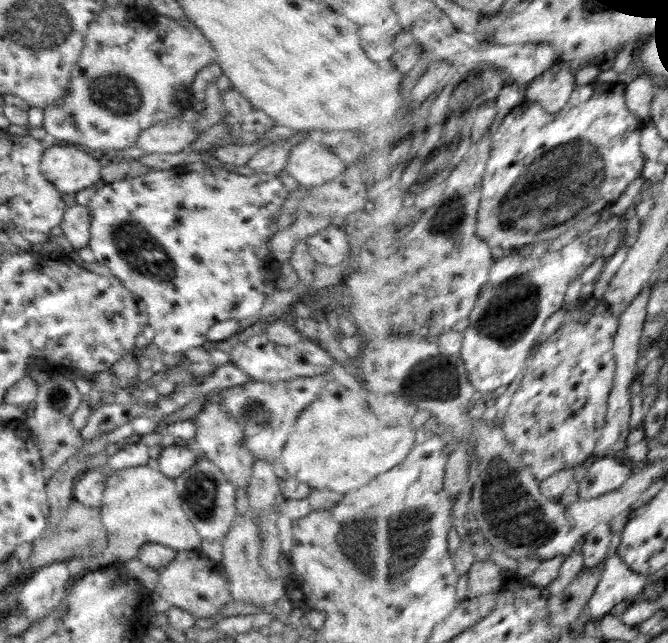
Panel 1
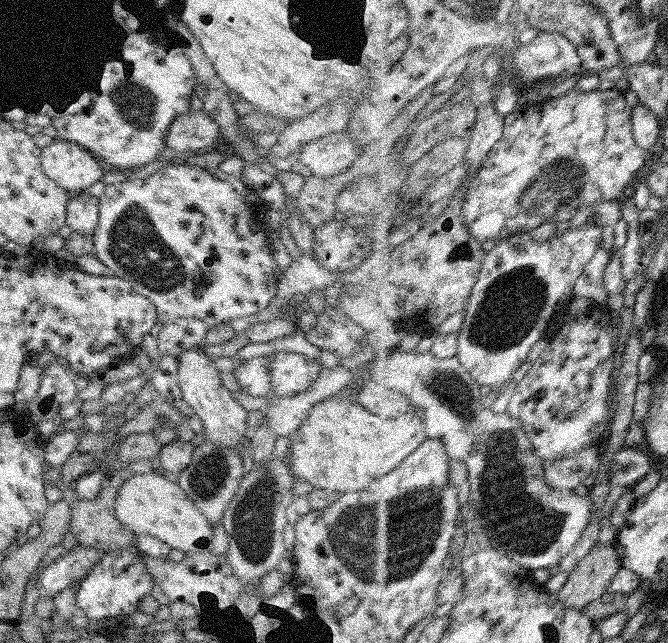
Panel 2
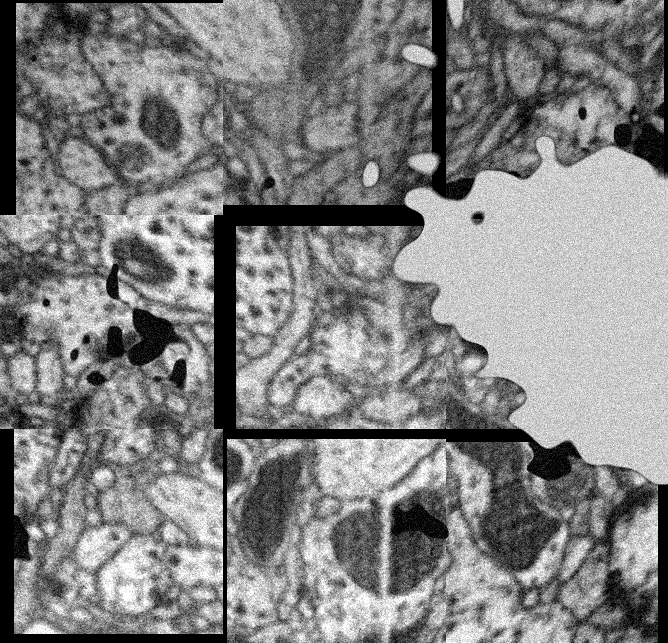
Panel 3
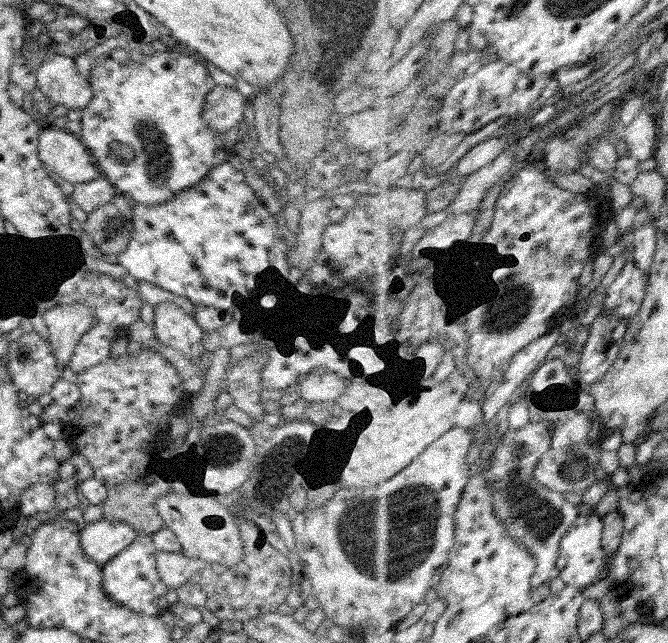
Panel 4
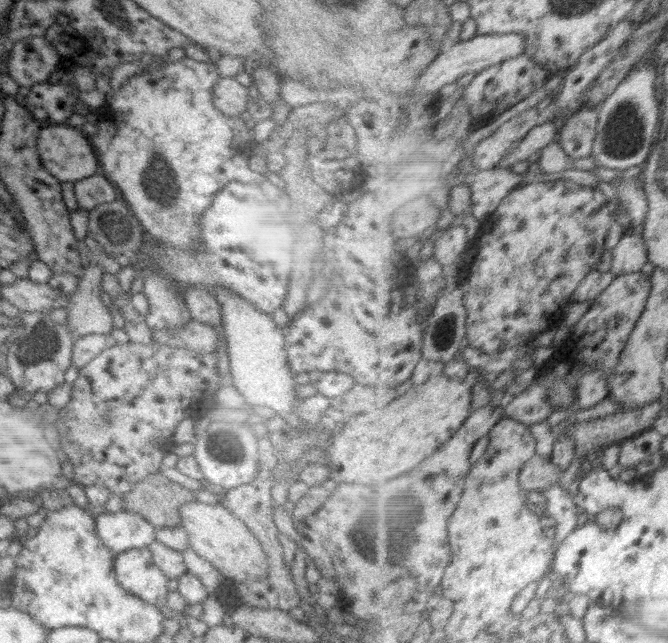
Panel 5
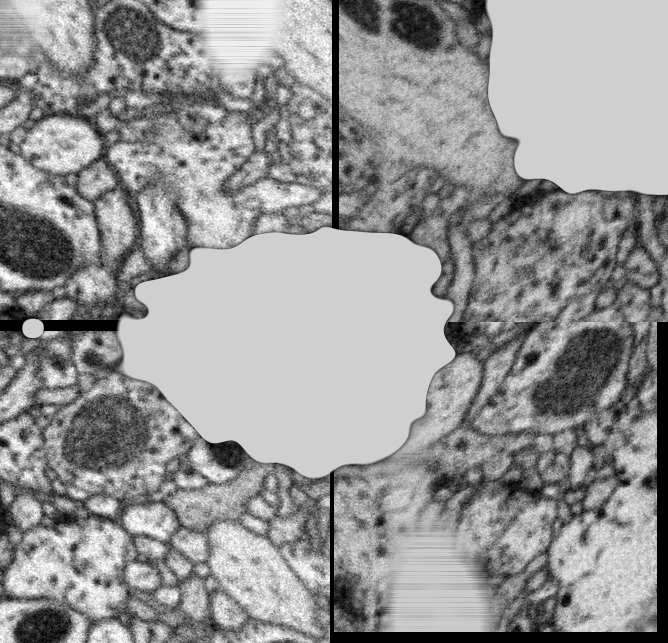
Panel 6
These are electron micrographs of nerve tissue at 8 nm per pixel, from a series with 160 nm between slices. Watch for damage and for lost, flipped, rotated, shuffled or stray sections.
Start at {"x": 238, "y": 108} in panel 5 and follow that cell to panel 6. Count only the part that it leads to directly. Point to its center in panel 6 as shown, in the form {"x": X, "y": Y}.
{"x": 237, "y": 79}

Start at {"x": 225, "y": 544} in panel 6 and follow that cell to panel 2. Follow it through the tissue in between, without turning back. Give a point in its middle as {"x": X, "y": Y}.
{"x": 149, "y": 504}

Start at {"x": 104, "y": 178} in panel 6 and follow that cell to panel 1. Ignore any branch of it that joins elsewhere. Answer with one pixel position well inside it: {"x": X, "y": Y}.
{"x": 75, "y": 223}

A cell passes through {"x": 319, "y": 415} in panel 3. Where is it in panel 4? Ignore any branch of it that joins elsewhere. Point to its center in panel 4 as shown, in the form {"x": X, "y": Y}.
{"x": 318, "y": 388}

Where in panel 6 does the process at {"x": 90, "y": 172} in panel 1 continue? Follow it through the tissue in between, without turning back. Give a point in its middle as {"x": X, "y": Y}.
{"x": 63, "y": 144}

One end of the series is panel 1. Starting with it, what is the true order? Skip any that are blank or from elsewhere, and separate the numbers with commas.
1, 2, 3, 4, 5, 6

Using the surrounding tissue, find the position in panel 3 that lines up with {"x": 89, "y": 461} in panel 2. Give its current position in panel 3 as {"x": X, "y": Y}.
{"x": 103, "y": 452}

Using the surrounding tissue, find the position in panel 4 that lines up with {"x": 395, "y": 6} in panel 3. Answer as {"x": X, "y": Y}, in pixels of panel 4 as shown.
{"x": 409, "y": 15}

